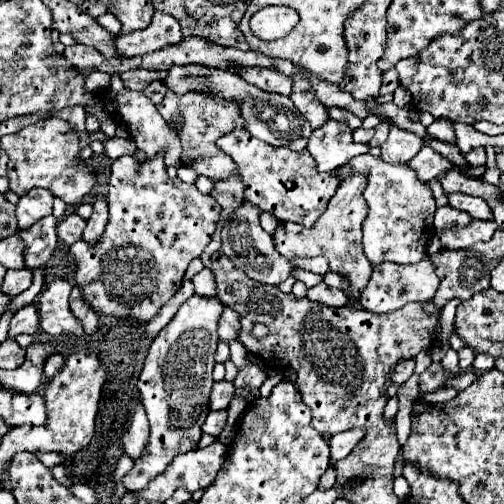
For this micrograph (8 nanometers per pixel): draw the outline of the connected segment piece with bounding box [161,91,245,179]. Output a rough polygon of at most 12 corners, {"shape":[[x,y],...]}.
{"shape":[[167,91],[161,117],[181,113],[183,165],[227,179],[235,163],[219,135],[243,129],[239,105]]}

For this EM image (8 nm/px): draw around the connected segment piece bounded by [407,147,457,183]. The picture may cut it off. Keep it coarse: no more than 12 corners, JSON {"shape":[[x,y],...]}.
{"shape":[[423,147],[407,165],[425,183],[457,167],[431,147]]}

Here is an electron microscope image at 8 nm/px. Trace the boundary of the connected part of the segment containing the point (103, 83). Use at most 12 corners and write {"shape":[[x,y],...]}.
{"shape":[[91,71],[87,89],[99,91],[109,87],[109,73]]}

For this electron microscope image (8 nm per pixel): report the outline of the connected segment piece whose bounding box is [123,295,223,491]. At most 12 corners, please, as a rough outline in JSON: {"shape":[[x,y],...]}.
{"shape":[[199,295],[153,339],[139,379],[151,425],[123,477],[141,491],[199,445],[219,299]]}

